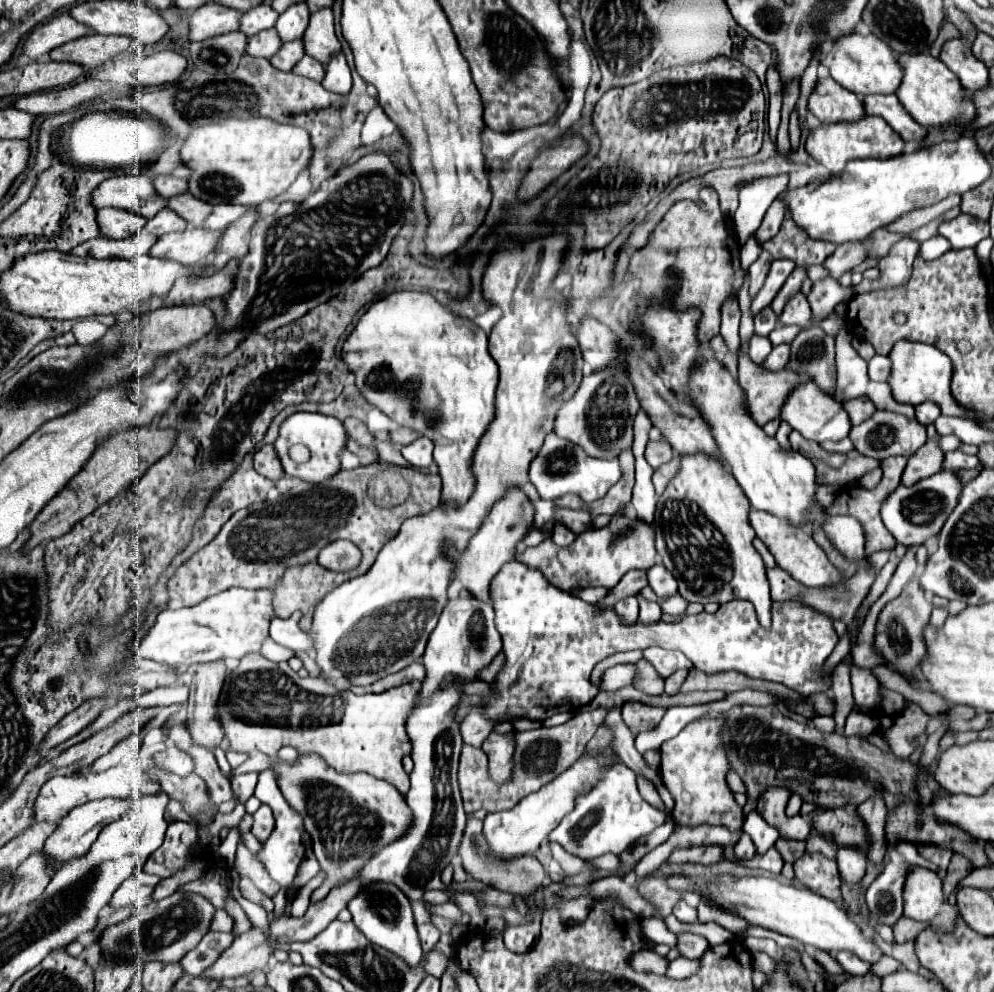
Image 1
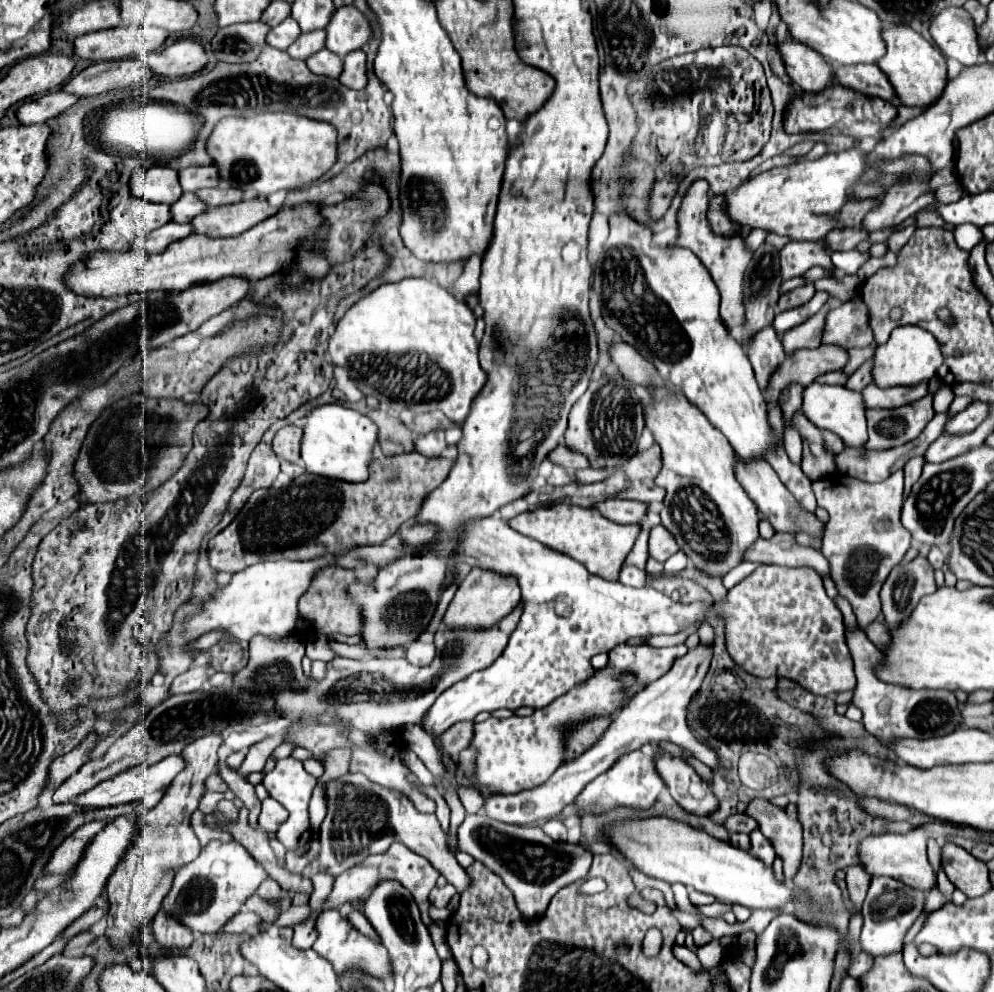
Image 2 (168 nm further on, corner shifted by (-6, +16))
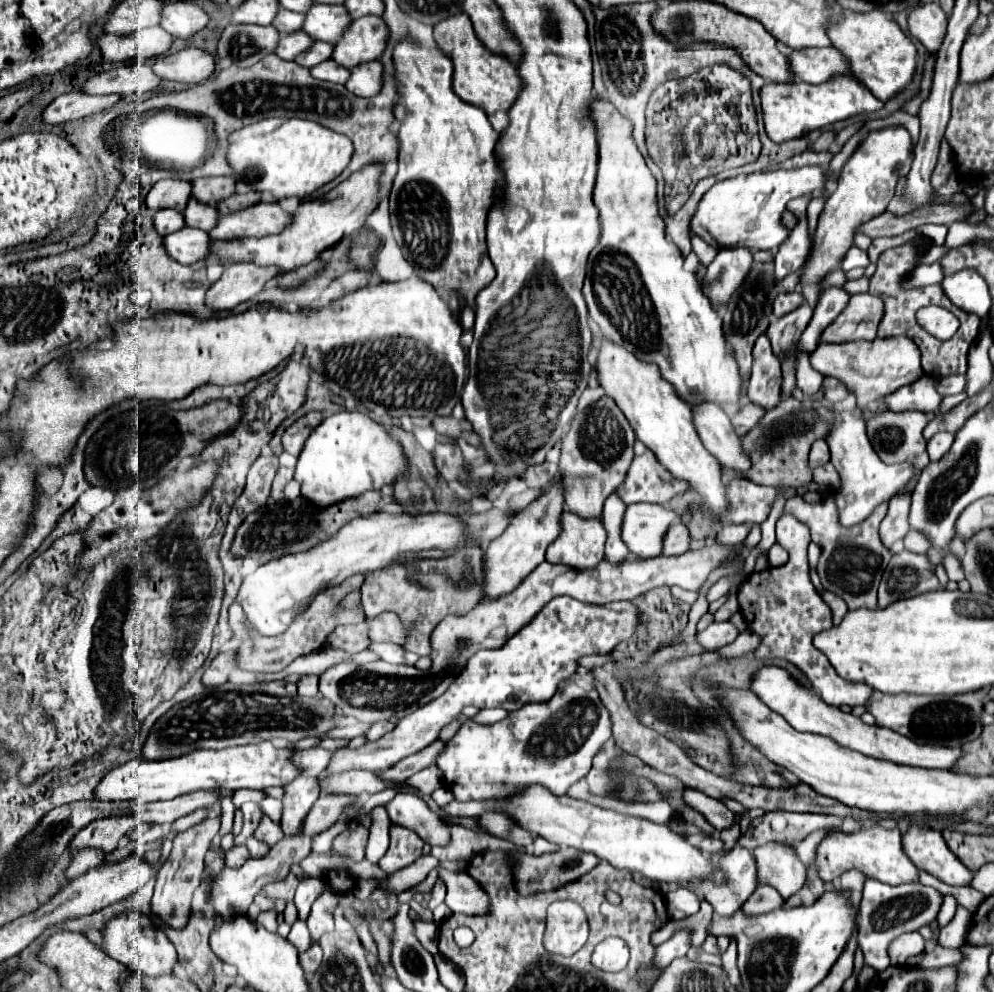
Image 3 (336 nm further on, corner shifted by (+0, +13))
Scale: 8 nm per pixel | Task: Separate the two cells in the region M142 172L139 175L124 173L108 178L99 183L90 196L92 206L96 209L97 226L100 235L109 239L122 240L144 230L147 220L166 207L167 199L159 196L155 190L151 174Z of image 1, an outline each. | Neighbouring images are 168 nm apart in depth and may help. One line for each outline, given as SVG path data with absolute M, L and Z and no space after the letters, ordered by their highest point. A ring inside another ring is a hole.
M124 173L99 183L90 196L95 209L106 207L119 208L134 212L149 220L166 207L167 199L155 190L151 174L139 175Z
M106 207L96 209L100 235L109 239L122 240L144 230L147 220L128 210Z

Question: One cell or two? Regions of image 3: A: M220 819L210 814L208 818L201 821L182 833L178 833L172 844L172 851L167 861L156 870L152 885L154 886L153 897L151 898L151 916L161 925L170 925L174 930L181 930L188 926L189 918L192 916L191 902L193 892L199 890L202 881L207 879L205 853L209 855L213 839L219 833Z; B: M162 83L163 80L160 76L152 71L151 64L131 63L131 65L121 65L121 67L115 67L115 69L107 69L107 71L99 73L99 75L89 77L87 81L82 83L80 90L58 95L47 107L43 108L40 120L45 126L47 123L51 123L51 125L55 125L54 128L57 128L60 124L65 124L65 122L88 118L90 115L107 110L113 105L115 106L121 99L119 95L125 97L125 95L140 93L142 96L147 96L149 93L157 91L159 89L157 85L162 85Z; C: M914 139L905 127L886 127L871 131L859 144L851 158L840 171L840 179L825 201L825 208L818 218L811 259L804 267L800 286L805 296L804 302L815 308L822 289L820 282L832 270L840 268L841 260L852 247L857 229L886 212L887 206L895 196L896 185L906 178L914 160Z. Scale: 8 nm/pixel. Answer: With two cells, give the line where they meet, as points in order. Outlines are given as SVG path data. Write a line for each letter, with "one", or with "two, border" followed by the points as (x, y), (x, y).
A: one
B: two, border (79, 91), (90, 95), (97, 93), (113, 93), (118, 95)
C: one

